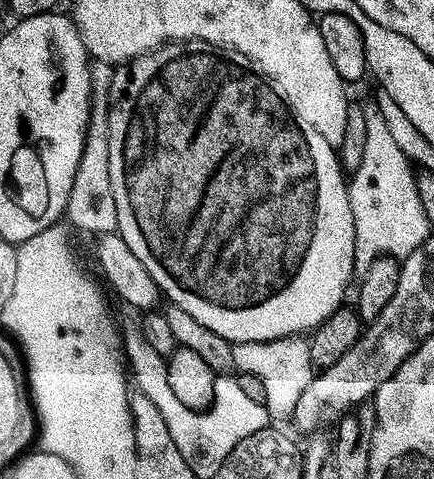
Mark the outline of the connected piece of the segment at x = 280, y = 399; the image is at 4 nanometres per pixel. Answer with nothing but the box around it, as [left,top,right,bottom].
[233,336,316,419]

